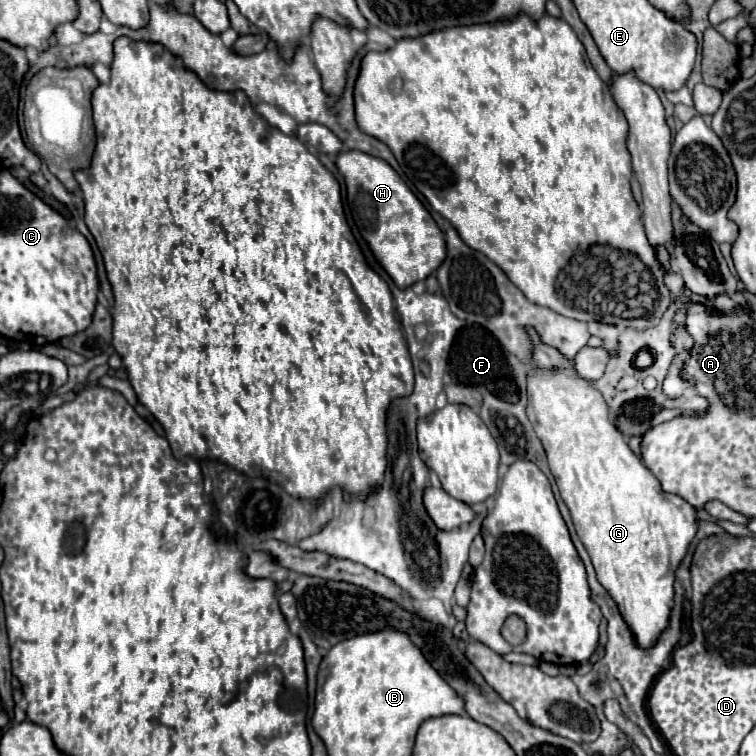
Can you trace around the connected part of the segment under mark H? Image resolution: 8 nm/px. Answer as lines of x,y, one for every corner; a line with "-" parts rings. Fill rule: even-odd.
342,150
336,166
346,182
352,218
394,284
398,288
408,288
418,280
426,280
446,256
442,232
430,212
412,194
396,170
392,170
380,158
358,150

